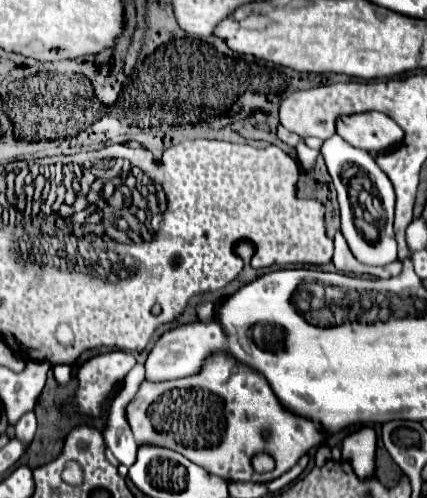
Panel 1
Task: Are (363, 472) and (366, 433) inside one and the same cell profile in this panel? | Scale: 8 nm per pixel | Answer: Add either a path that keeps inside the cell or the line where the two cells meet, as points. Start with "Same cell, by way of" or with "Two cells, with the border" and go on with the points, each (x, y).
Same cell, by way of (362, 453)

